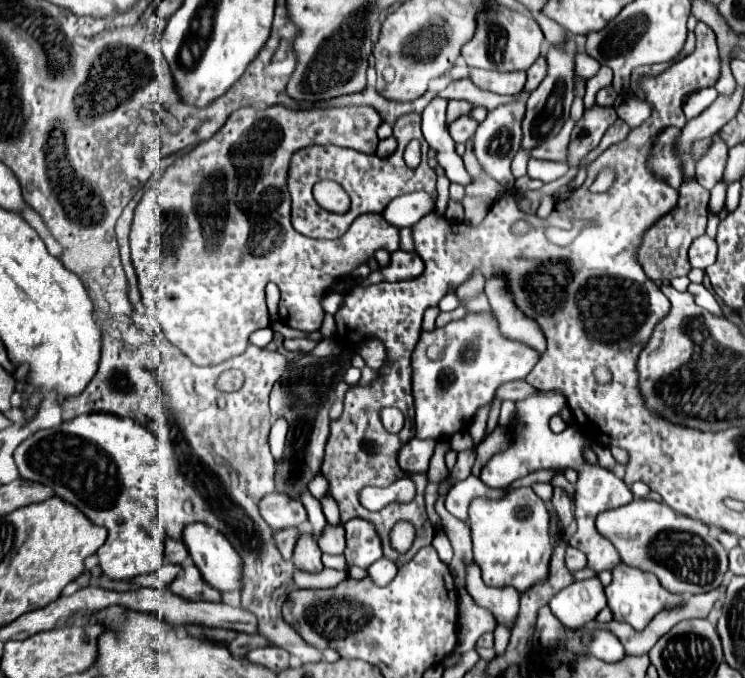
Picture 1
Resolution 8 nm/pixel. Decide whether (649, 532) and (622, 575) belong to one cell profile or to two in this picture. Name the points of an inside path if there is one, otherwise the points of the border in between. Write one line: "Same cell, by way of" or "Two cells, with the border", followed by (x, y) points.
Two cells, with the border (621, 562), (640, 571), (652, 573), (652, 575), (658, 578), (658, 581), (660, 581), (666, 591), (684, 597)

